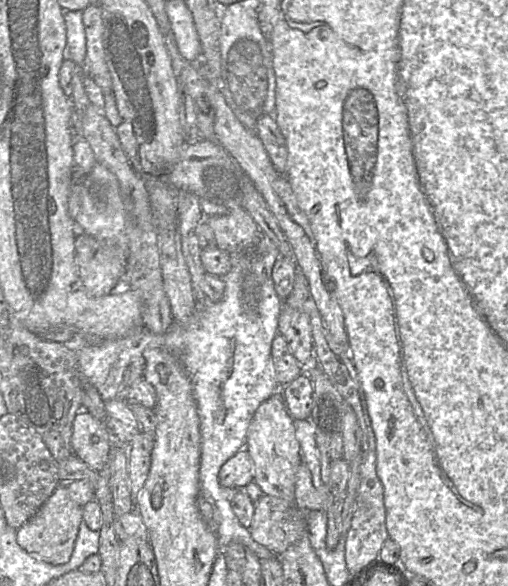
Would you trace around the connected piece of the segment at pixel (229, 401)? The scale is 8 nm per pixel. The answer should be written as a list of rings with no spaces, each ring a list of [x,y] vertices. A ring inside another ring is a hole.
[[[266,236],[261,238],[254,251],[230,255],[231,269],[223,277],[225,290],[221,300],[197,299],[194,313],[184,322],[173,320],[165,333],[154,334],[143,328],[125,337],[96,343],[75,334],[70,342],[64,343],[75,351],[83,379],[97,389],[103,402],[117,398],[127,367],[133,359],[142,356],[146,348],[165,348],[178,357],[191,381],[200,420],[200,492],[197,497],[200,516],[216,535],[219,549],[239,543],[260,560],[275,554],[252,538],[231,506],[238,489],[246,488],[222,487],[218,474],[228,459],[245,448],[247,428],[259,405],[272,395],[281,393],[271,358],[271,343],[278,333],[278,319],[283,306],[272,279],[272,269],[278,256],[277,247]]]

